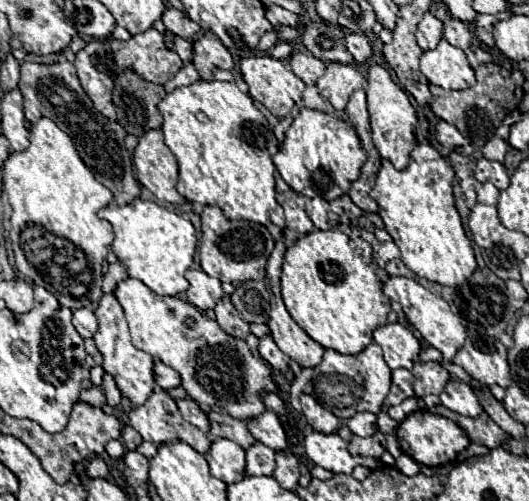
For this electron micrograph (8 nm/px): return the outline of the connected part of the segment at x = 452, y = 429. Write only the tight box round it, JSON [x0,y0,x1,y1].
[396,410,468,466]

